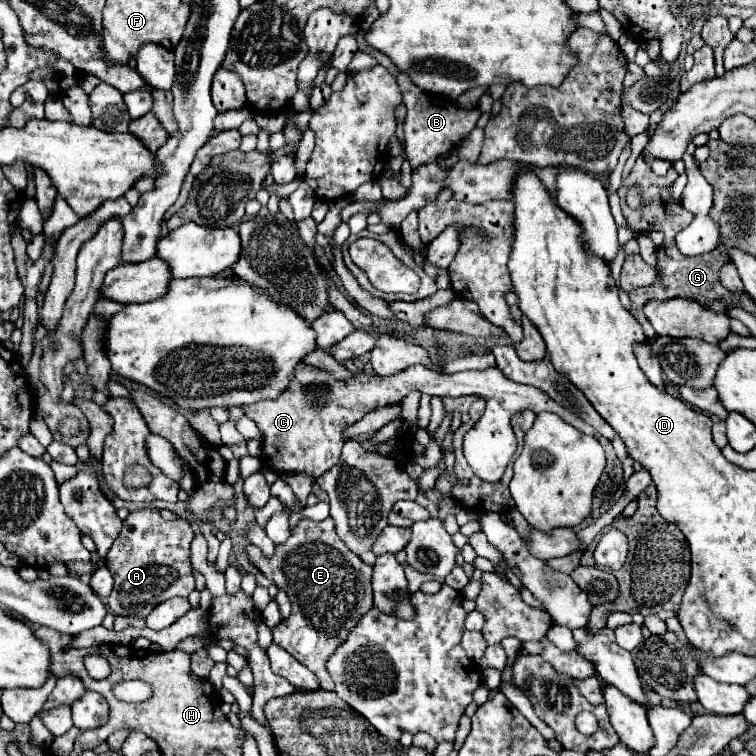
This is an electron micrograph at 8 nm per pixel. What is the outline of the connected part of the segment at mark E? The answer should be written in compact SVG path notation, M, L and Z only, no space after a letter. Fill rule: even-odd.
M332 517L324 521L300 519L296 535L290 537L284 545L278 545L274 555L268 559L254 545L246 547L250 561L276 583L278 589L284 589L292 601L292 613L288 619L282 619L280 625L272 627L274 643L294 655L302 665L306 665L318 679L320 687L334 691L334 681L326 671L326 661L346 641L350 629L358 623L362 613L372 609L372 567L362 563L336 535Z

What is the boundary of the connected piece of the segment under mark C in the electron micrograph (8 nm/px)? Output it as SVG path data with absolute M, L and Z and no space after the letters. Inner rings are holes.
M302 363L298 365L298 369L294 369L286 393L280 393L278 399L244 405L242 409L244 415L250 417L262 433L260 459L266 465L266 469L272 469L280 475L300 473L316 479L338 463L344 445L342 433L348 425L360 421L368 411L400 403L412 389L440 397L476 395L486 399L488 419L474 423L474 427L464 435L464 457L472 471L484 481L500 481L502 473L506 471L506 465L516 451L516 437L510 429L510 417L522 409L530 409L534 413L556 413L578 431L586 435L596 435L596 429L592 425L586 425L586 421L574 417L574 413L568 413L568 409L562 409L562 405L554 403L552 397L546 397L542 389L532 389L530 385L514 383L506 379L496 367L488 367L484 371L462 371L446 375L428 369L426 365L410 365L410 369L404 369L402 373L388 377L360 371L354 377L350 377L350 381L334 381L334 377L330 377L324 369Z

